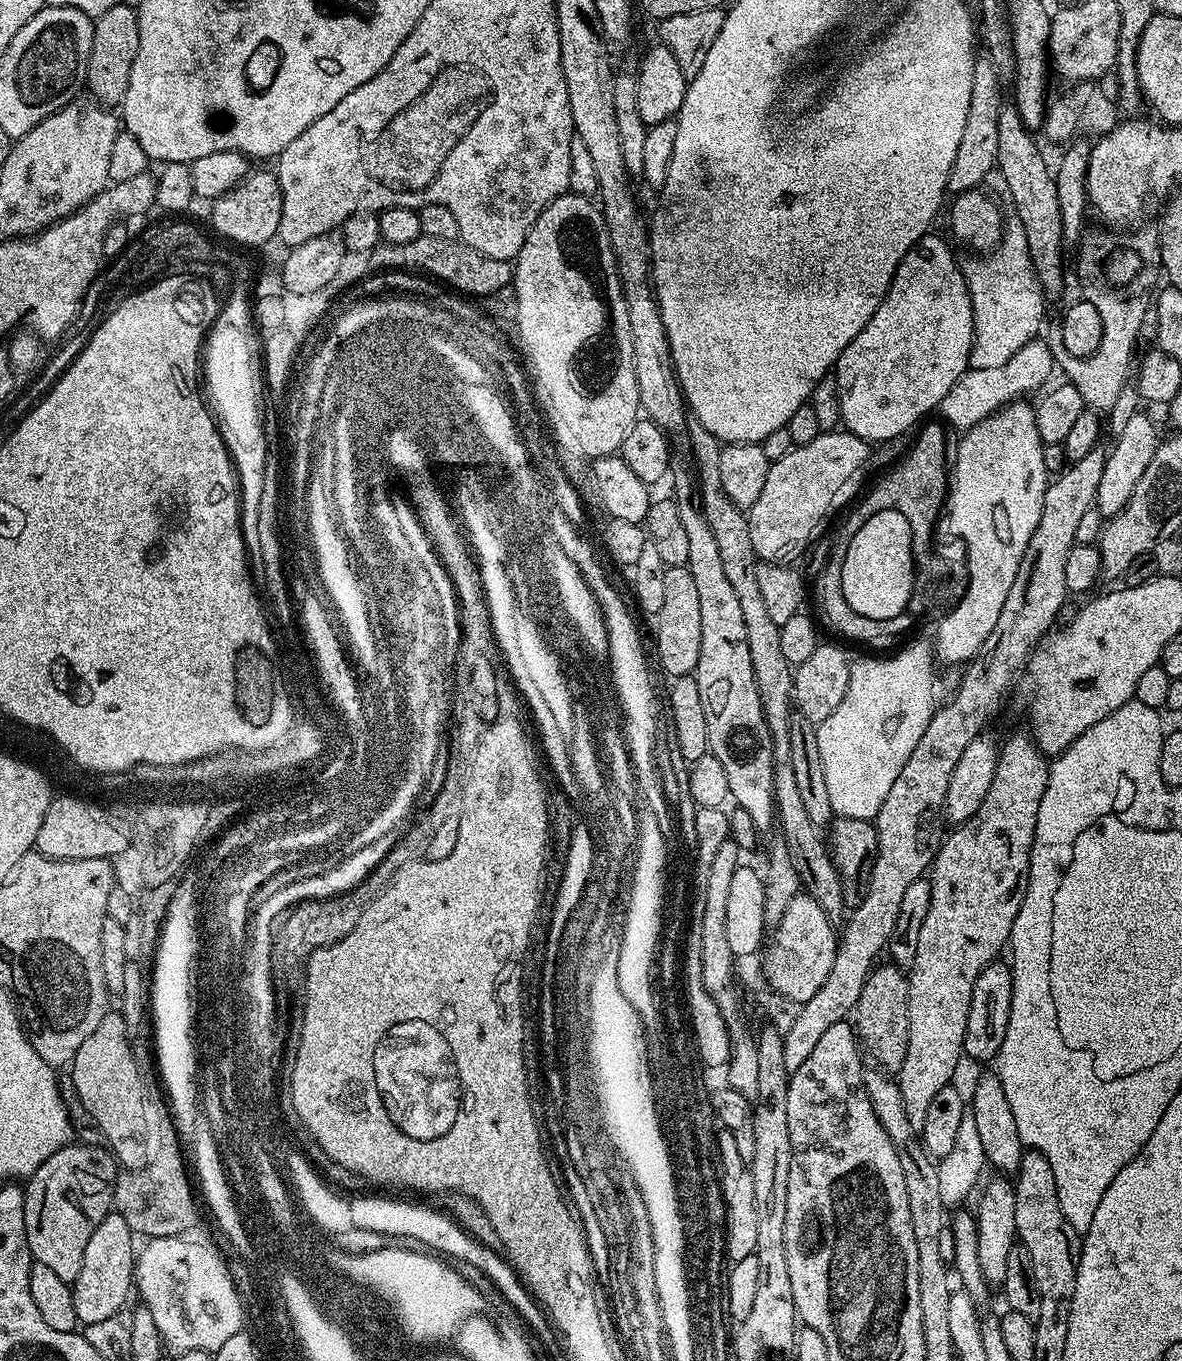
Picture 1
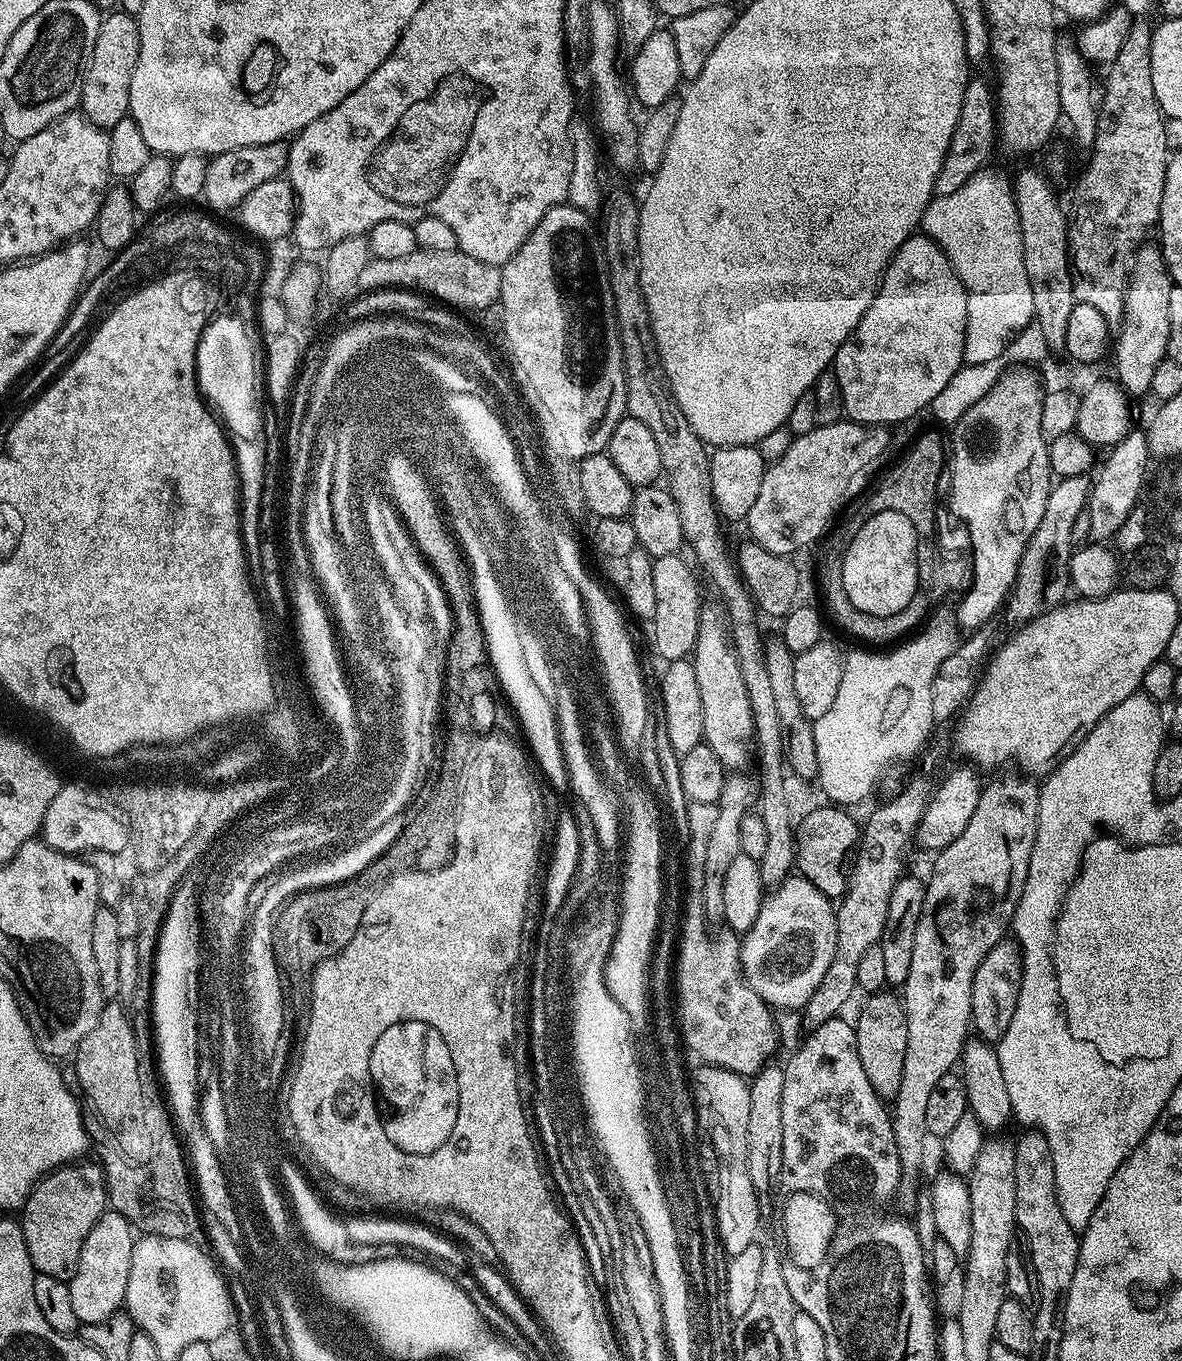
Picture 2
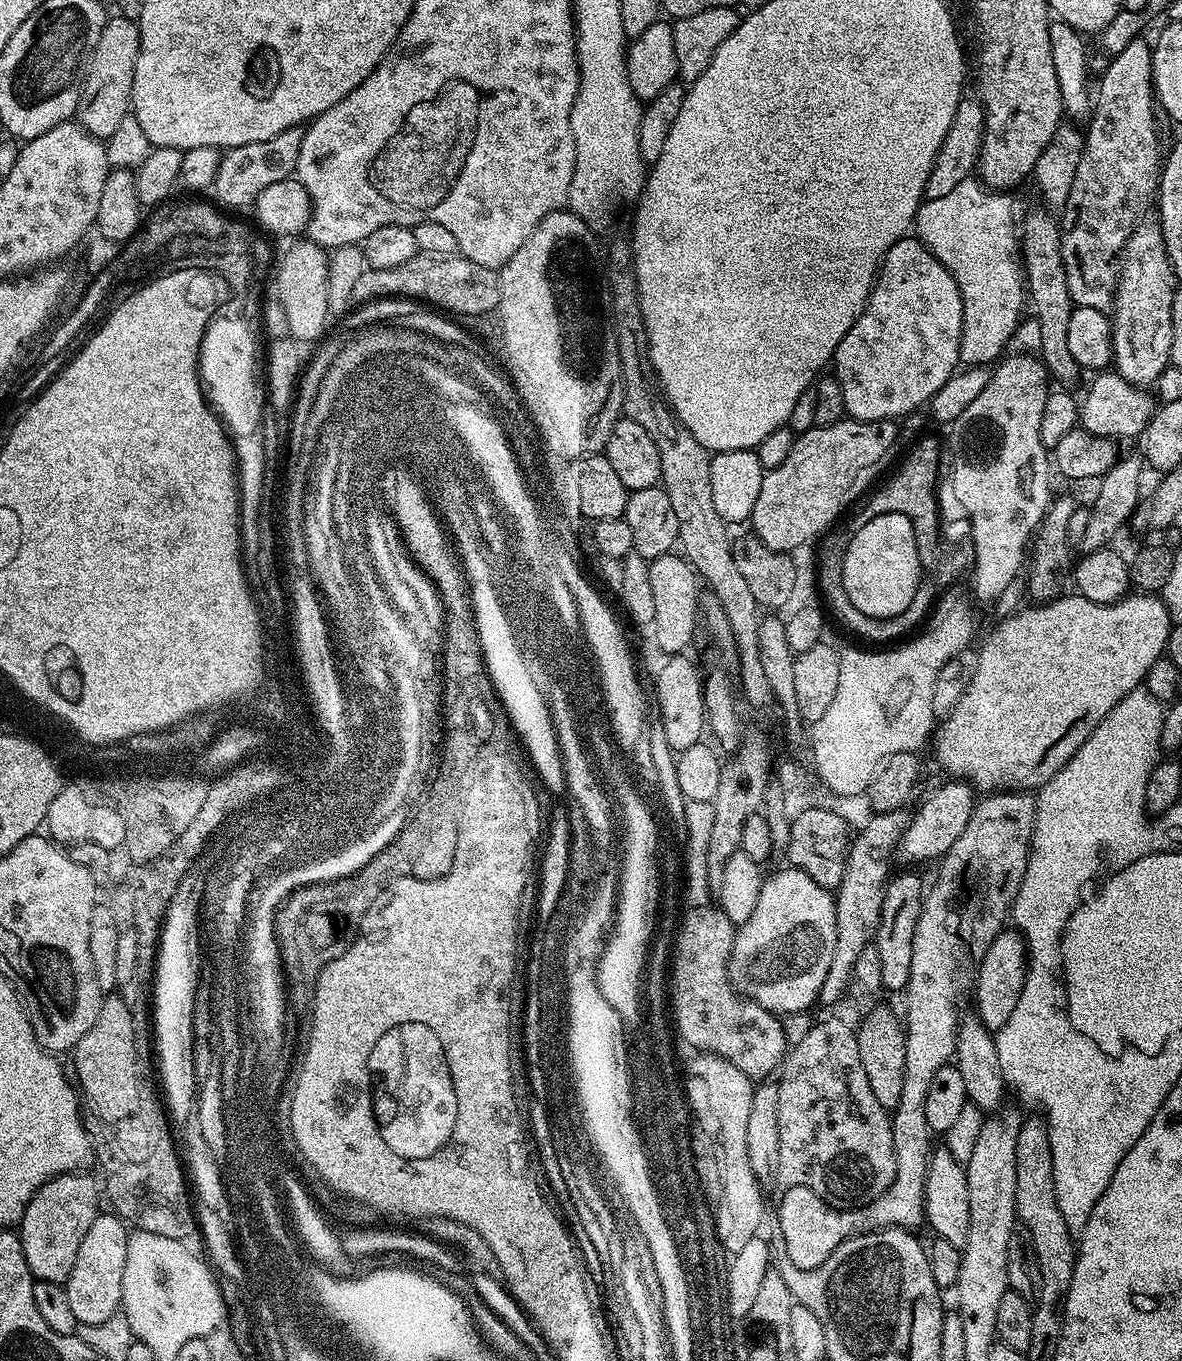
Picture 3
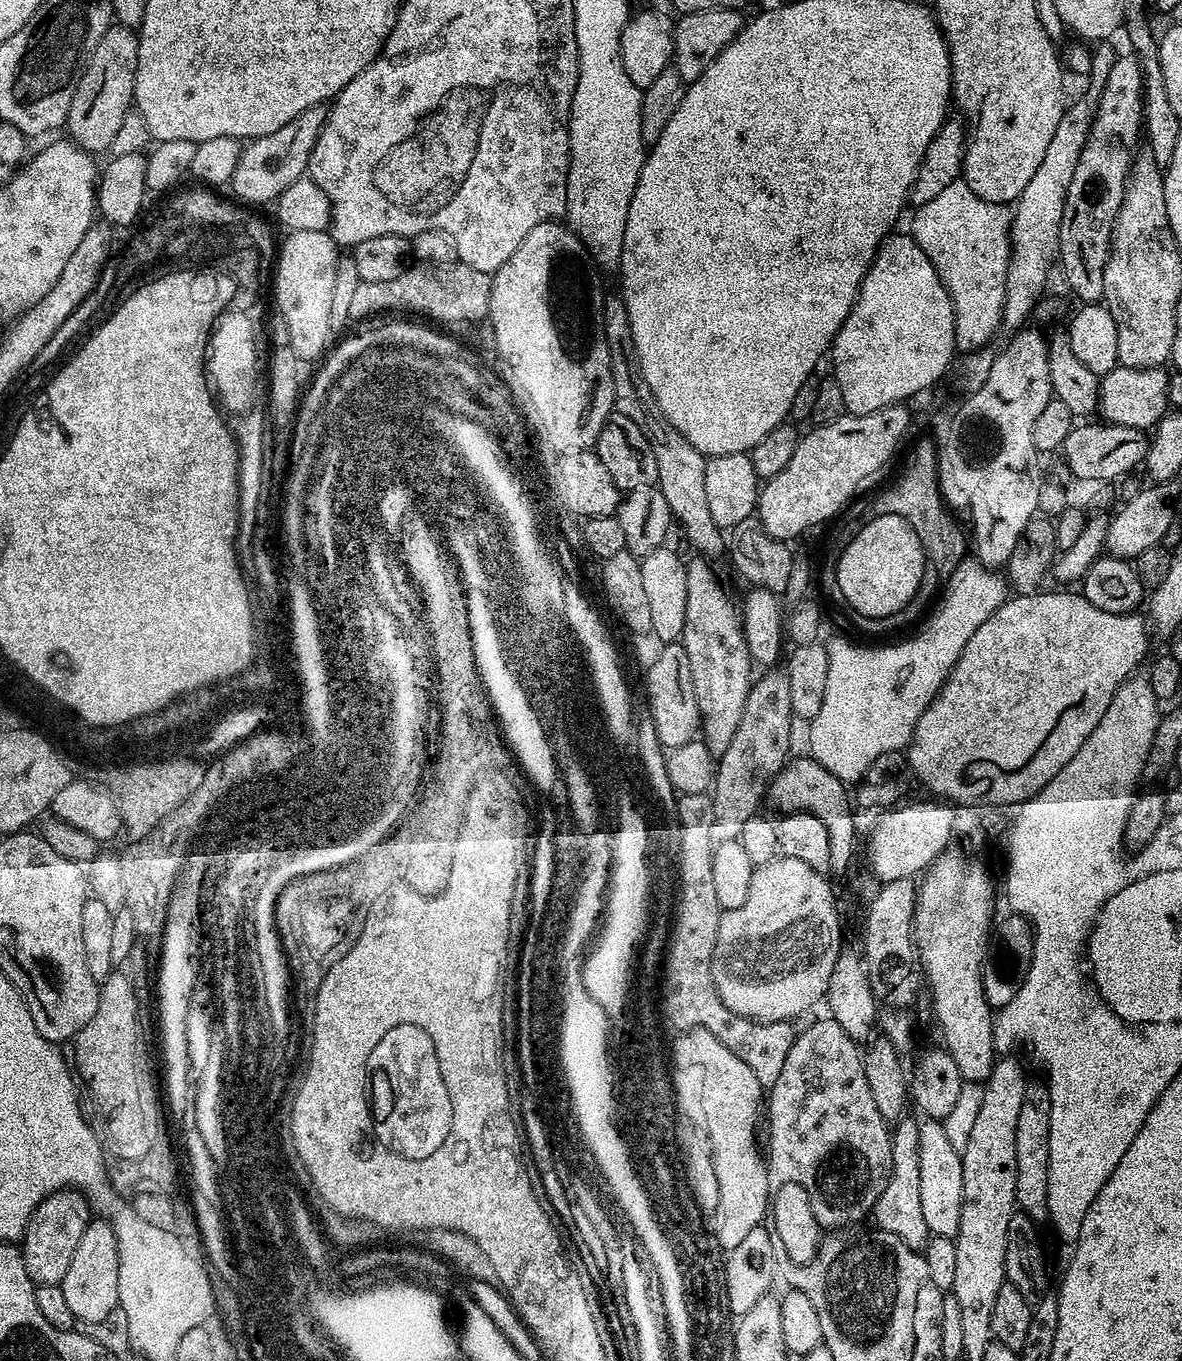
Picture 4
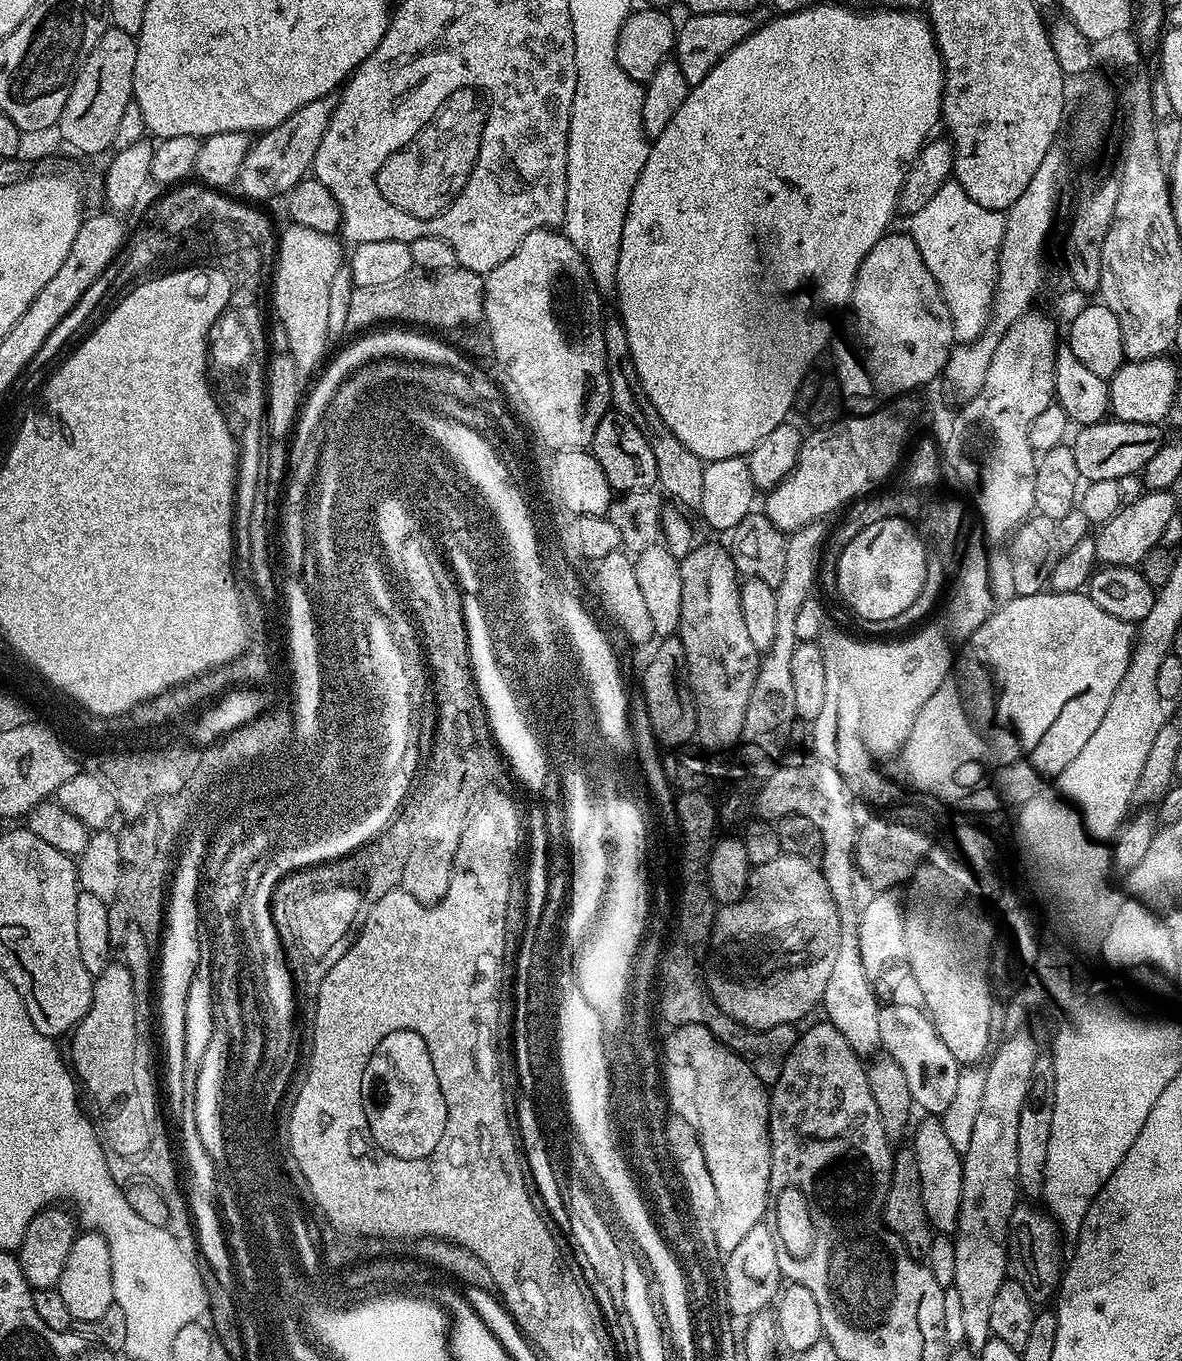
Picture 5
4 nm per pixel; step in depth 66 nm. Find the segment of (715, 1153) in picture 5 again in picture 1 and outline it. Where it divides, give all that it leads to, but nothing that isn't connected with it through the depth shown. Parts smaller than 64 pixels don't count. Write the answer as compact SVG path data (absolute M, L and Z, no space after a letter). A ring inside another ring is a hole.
M725 1087L724 1092L713 1095L712 1104L714 1107L714 1116L717 1121L720 1120L726 1127L718 1132L718 1158L720 1154L720 1164L724 1167L724 1173L720 1176L720 1188L718 1184L718 1192L724 1195L724 1204L722 1200L722 1227L724 1230L724 1251L729 1261L735 1262L753 1255L758 1246L758 1217L756 1216L754 1207L754 1178L751 1171L746 1167L746 1152L740 1149L740 1140L732 1132L744 1132L749 1131L752 1122L752 1110L750 1102L747 1097L744 1097L741 1092L735 1092L730 1087Z

